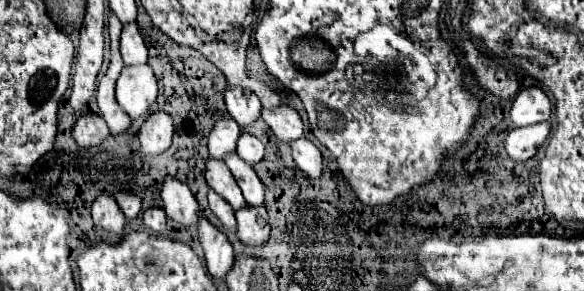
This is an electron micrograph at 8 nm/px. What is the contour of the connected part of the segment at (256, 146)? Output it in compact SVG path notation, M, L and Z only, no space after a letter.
M243 132L237 140L237 156L243 162L249 162L249 166L255 166L263 158L263 144L255 136Z

